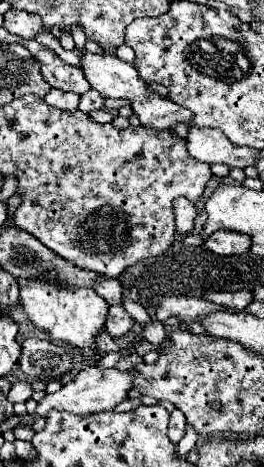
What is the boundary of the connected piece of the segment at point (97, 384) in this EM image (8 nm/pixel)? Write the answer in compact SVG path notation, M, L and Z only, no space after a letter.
M87 367L81 369L75 379L71 379L69 383L65 383L59 391L45 395L33 413L25 413L19 417L21 427L31 427L35 423L35 419L39 417L47 417L51 409L57 411L69 411L69 413L77 413L77 415L91 415L91 413L99 413L99 411L111 411L117 403L121 403L123 399L127 399L127 391L131 389L131 371L117 371L115 367L111 369L99 369L99 367Z

